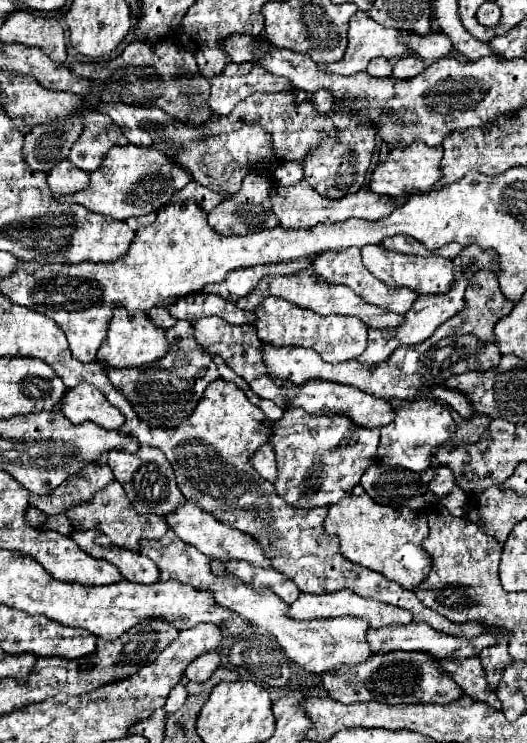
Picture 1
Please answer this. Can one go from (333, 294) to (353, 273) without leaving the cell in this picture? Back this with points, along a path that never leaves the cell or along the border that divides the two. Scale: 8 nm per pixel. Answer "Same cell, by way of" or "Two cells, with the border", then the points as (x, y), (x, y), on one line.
Two cells, with the border (307, 269), (315, 273), (323, 283), (346, 285), (368, 304), (378, 305), (383, 307), (383, 309), (388, 309), (405, 316)

